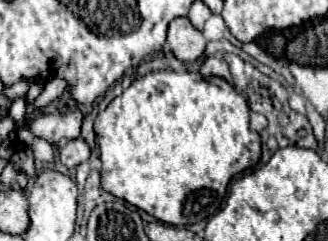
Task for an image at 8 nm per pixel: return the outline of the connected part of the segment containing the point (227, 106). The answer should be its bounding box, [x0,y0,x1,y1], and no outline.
[94,69,260,225]

